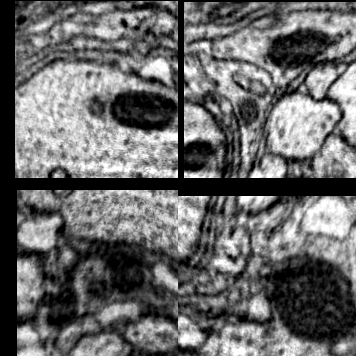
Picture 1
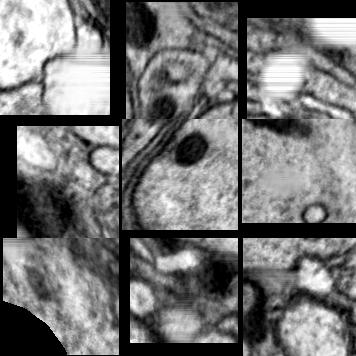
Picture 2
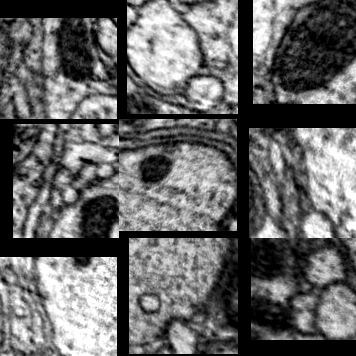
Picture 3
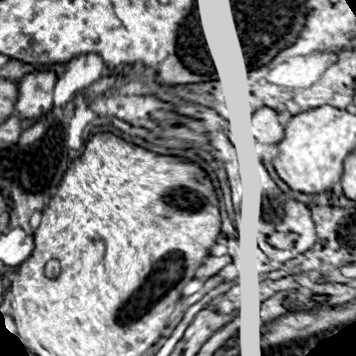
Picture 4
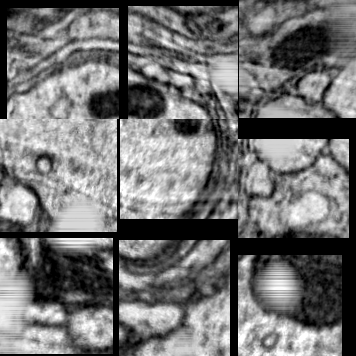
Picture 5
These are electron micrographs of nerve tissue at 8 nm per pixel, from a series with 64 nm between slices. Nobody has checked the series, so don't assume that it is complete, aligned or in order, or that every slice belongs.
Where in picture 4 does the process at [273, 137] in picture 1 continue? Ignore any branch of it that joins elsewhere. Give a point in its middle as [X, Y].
[317, 139]

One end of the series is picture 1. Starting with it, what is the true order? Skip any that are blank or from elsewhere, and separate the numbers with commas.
1, 2, 3, 4, 5

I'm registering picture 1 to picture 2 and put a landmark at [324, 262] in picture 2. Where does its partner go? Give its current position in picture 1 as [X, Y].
[36, 216]

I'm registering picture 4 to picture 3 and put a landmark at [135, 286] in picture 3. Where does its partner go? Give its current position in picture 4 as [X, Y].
[70, 279]

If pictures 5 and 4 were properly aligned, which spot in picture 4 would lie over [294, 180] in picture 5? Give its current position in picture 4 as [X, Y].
[303, 103]

